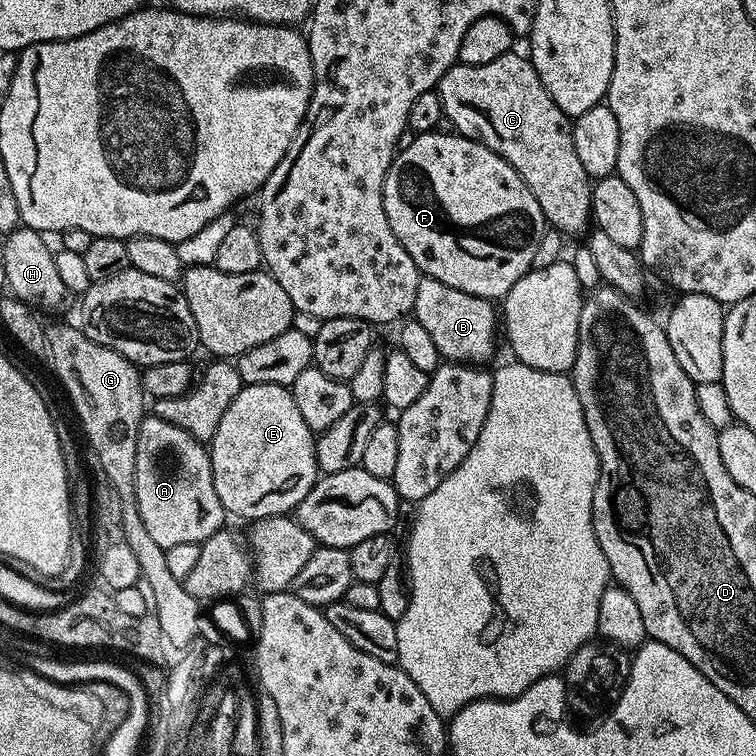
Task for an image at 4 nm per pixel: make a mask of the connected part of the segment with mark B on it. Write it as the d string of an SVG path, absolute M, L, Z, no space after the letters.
M421 278L412 312L414 319L422 322L422 327L429 332L445 361L484 366L496 348L496 332L498 336L498 312L492 308L495 307L491 300L483 300L474 294L462 294L462 290L446 286L446 282Z

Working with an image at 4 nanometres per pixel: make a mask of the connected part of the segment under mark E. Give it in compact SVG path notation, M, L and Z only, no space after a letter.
M244 384L238 398L226 406L222 422L218 422L218 430L210 442L210 455L214 490L218 490L225 513L233 512L247 522L291 513L310 494L318 479L316 436L306 426L306 418L302 418L291 391L282 384Z

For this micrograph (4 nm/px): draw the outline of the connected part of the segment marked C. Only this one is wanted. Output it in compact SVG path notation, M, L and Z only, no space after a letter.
M515 51L507 52L502 58L494 58L494 62L486 62L482 66L455 63L440 79L438 91L444 107L444 114L449 124L461 136L477 136L481 144L494 150L526 182L526 186L538 198L544 211L545 221L565 237L589 227L592 210L592 184L582 170L582 162L574 151L572 137L572 120L558 110L554 98L546 94L546 86L542 86L542 78L534 70L531 59L527 55L516 56Z

